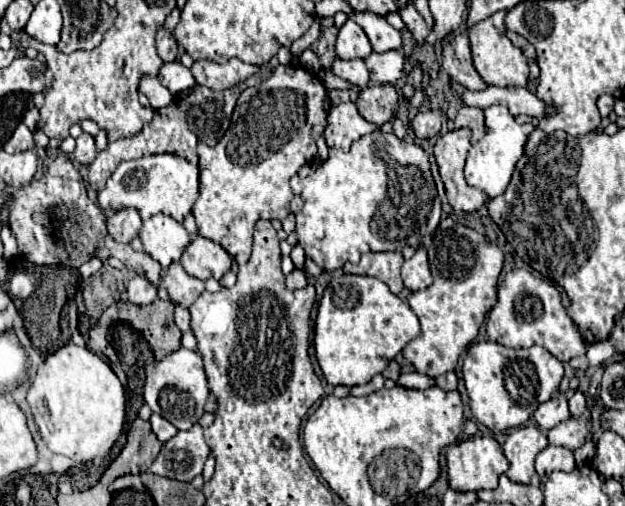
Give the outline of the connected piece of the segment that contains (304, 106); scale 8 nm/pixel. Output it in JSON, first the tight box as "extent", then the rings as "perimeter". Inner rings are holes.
{"extent":[192,65,358,265],"perimeter":[[[278,65],[272,75],[256,87],[248,87],[236,101],[232,121],[224,137],[218,145],[210,147],[199,142],[197,154],[199,157],[199,196],[192,209],[196,217],[198,233],[206,239],[220,243],[230,257],[242,265],[250,259],[252,253],[252,229],[258,219],[284,219],[290,213],[290,201],[294,197],[288,181],[298,173],[302,165],[316,157],[316,139],[322,135],[326,127],[328,111],[324,109],[324,101],[334,99],[334,105],[342,101],[356,101],[358,91],[326,91],[322,81],[310,71],[294,65]]]}

